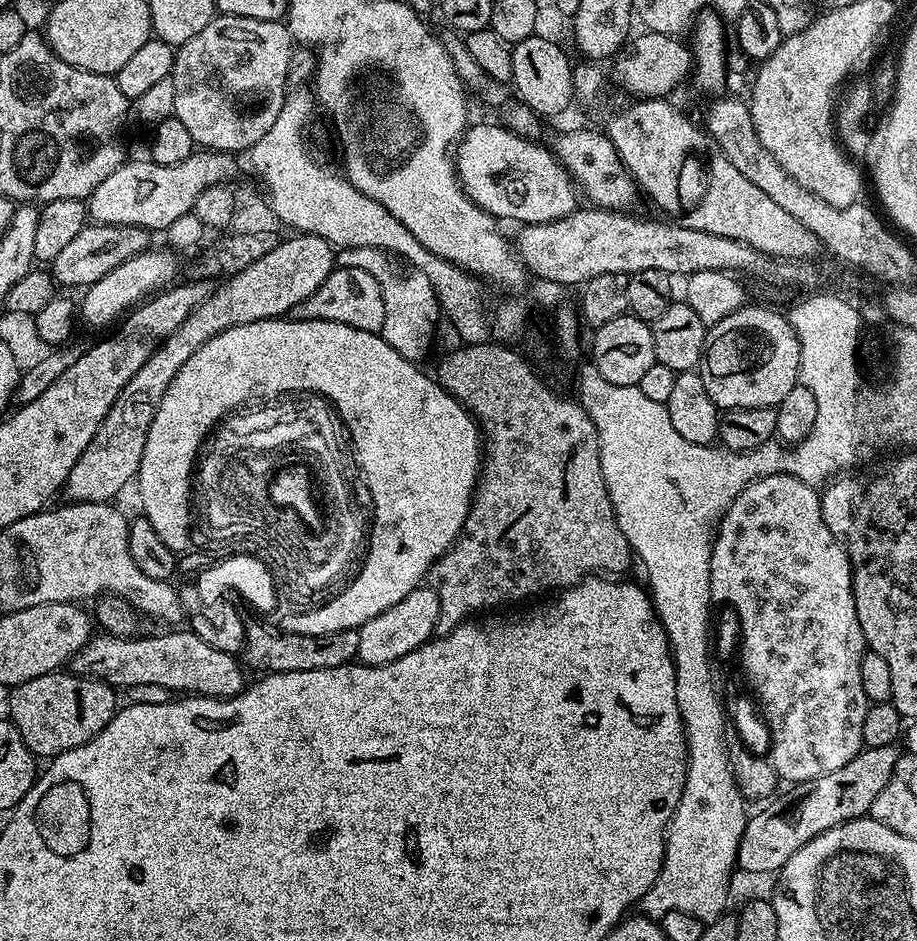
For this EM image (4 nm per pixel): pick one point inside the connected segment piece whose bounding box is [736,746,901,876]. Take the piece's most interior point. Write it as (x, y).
(769, 840)

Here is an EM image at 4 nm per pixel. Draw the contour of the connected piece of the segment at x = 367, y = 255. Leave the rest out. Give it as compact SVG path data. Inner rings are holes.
M350 247L336 252L337 267L366 270L379 282L385 303L385 321L380 335L398 354L416 364L427 354L428 346L433 345L442 314L440 304L431 283L419 269L403 272L391 261L393 259L388 252L376 247Z

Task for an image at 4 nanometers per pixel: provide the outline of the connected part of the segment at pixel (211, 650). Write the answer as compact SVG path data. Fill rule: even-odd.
M164 630L161 636L93 635L92 639L74 654L70 668L77 676L101 680L117 690L137 685L162 686L172 694L193 696L237 696L246 687L245 669L233 653L223 652L198 638L190 630Z

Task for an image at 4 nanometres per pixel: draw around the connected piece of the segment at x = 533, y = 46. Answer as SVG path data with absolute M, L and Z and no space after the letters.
M543 34L531 36L514 45L512 57L514 58L514 78L512 79L511 87L514 89L515 95L516 92L520 95L517 96L519 103L526 105L530 111L536 113L537 117L540 118L544 118L544 116L560 118L564 111L573 107L572 100L574 101L576 96L576 87L572 77L574 64L573 61L568 61L567 54L554 41L547 40Z

